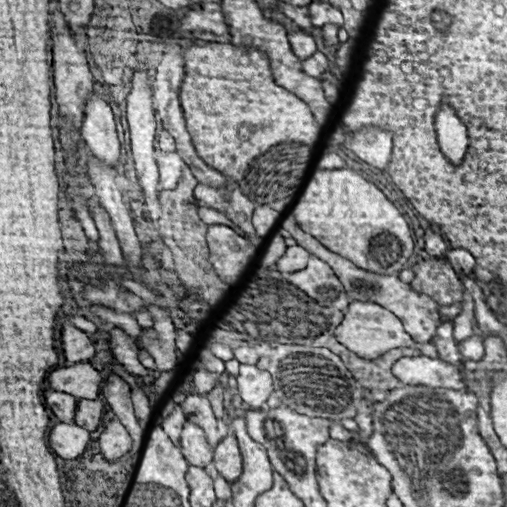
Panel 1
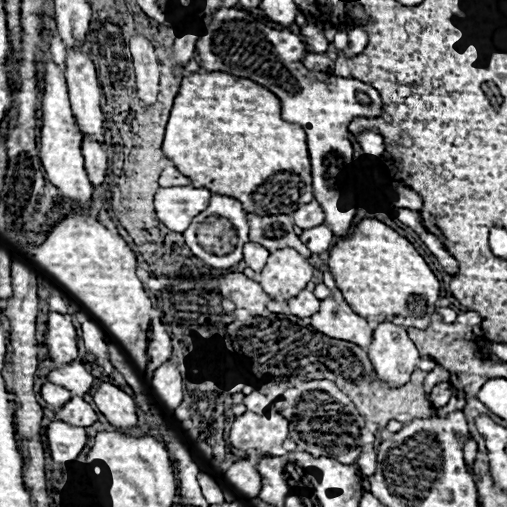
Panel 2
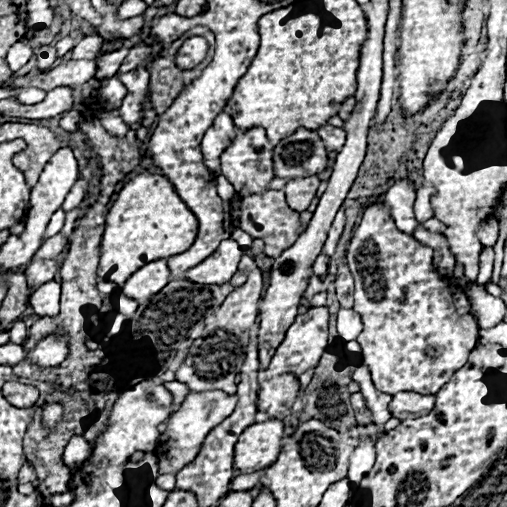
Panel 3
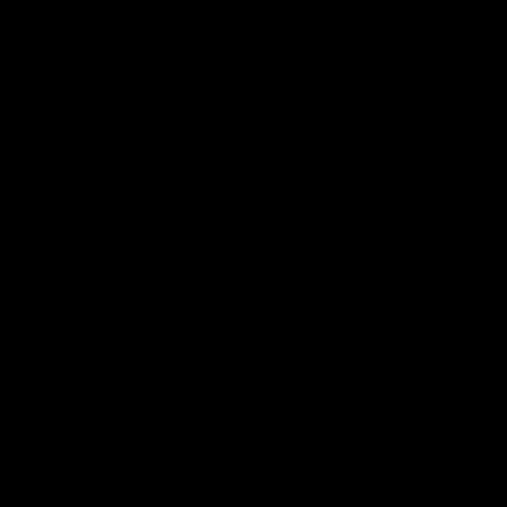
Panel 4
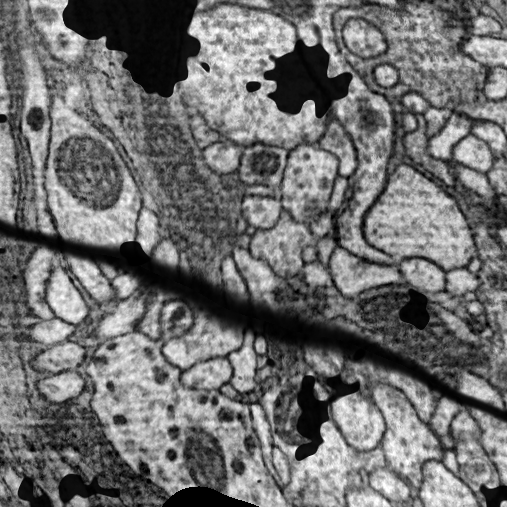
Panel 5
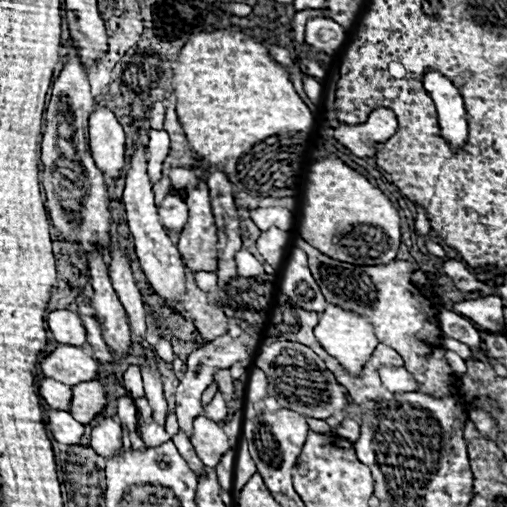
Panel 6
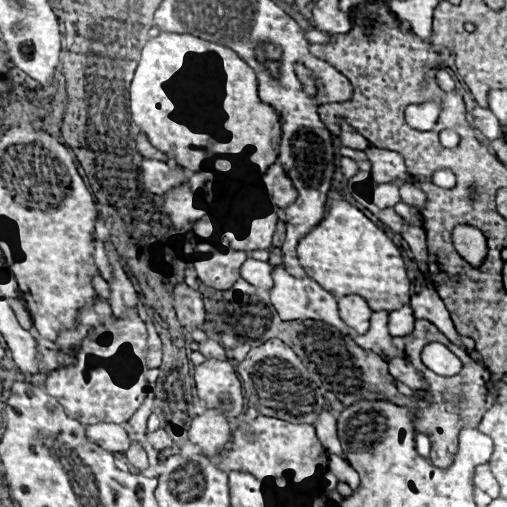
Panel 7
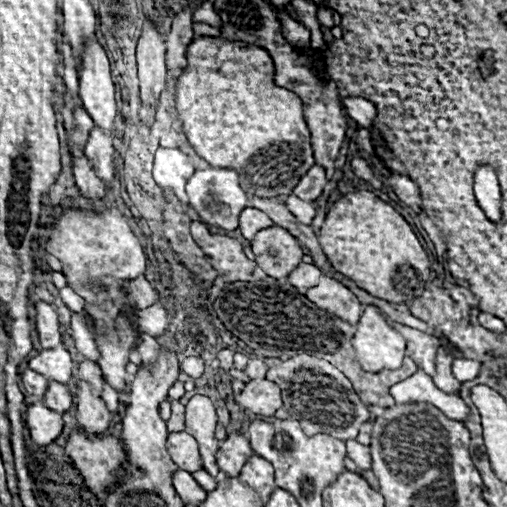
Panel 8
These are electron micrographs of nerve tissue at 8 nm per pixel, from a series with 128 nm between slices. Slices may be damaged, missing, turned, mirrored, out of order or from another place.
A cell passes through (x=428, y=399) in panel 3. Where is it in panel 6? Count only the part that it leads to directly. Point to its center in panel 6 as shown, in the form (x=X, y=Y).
(x=210, y=442)

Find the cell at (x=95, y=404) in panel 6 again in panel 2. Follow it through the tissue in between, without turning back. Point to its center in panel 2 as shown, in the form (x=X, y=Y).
(x=76, y=412)

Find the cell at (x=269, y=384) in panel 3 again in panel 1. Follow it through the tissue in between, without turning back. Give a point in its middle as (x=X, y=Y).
(x=227, y=458)

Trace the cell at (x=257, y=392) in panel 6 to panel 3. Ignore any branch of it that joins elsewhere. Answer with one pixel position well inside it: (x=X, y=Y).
(x=304, y=342)

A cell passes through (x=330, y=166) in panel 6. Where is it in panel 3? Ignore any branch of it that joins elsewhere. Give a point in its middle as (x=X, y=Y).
(x=146, y=222)

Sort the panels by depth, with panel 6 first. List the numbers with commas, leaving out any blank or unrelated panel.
6, 1, 8, 2, 7, 5, 3

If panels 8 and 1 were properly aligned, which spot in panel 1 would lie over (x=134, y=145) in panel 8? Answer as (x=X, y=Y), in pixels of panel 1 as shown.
(x=135, y=153)

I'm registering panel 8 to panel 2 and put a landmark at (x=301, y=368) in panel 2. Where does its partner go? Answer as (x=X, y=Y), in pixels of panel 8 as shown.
(x=295, y=338)

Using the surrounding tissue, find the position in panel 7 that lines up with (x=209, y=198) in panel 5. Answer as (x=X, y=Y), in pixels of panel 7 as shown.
(x=155, y=209)

